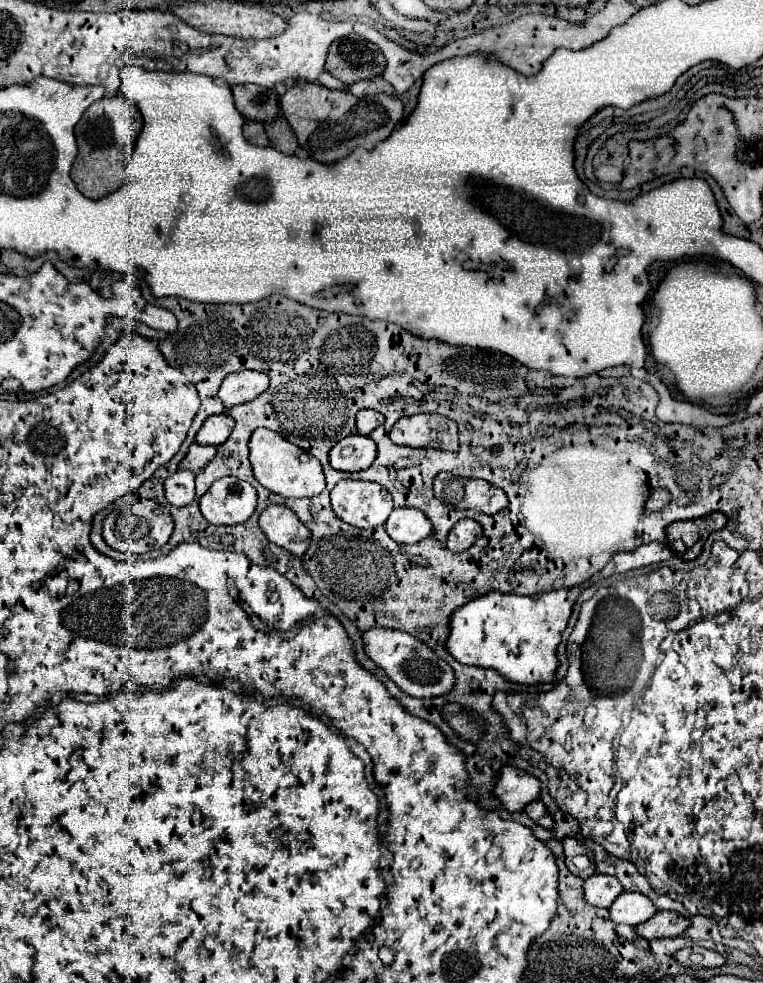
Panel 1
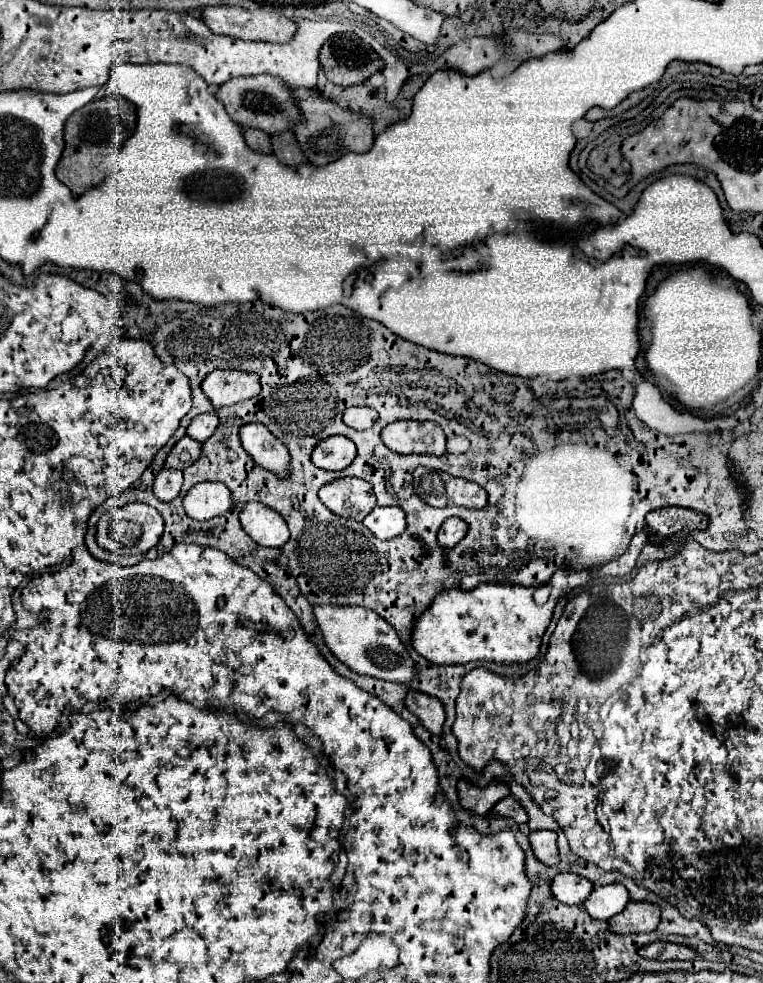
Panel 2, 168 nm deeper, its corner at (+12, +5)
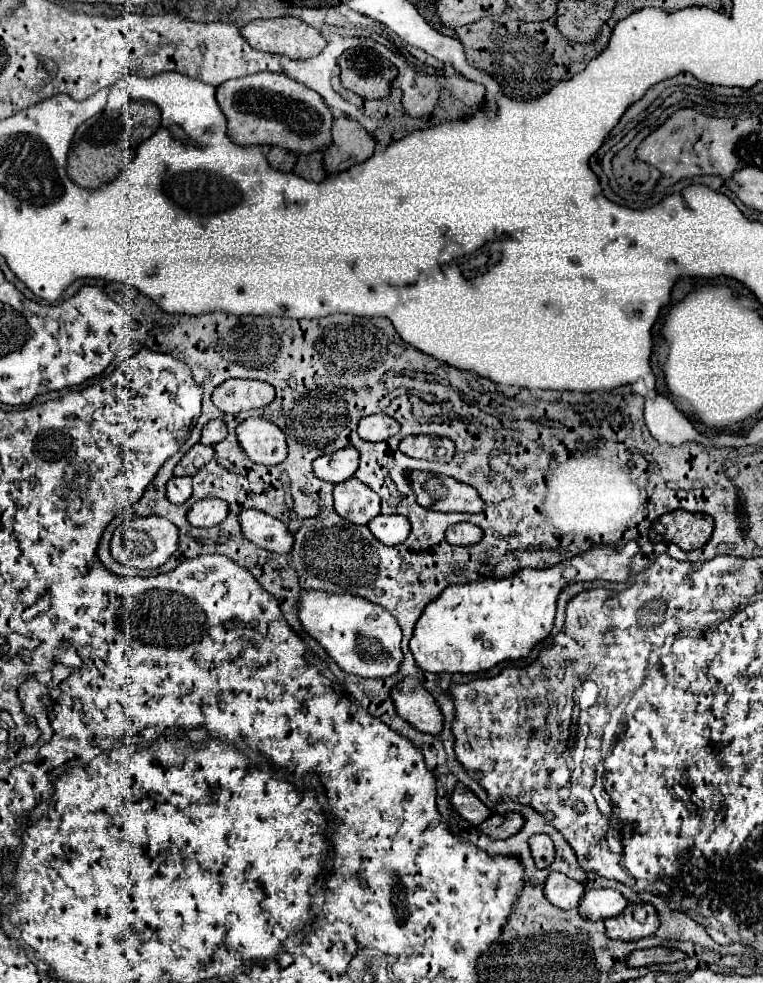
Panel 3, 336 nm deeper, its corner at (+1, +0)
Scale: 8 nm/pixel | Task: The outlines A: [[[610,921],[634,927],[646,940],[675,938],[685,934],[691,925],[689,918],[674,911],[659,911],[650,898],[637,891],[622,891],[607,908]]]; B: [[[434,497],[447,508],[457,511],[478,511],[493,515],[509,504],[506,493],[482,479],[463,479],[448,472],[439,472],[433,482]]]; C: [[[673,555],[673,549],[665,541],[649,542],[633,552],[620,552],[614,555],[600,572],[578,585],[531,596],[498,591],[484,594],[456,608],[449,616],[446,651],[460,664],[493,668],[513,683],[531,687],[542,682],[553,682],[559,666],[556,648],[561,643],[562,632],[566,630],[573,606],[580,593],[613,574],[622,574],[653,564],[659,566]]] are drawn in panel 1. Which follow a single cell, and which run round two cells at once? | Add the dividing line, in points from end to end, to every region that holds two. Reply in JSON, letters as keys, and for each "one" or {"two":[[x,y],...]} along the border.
{"A":{"two":[[659,911],[656,911],[648,919],[634,927]]},"B":"one","C":"one"}

